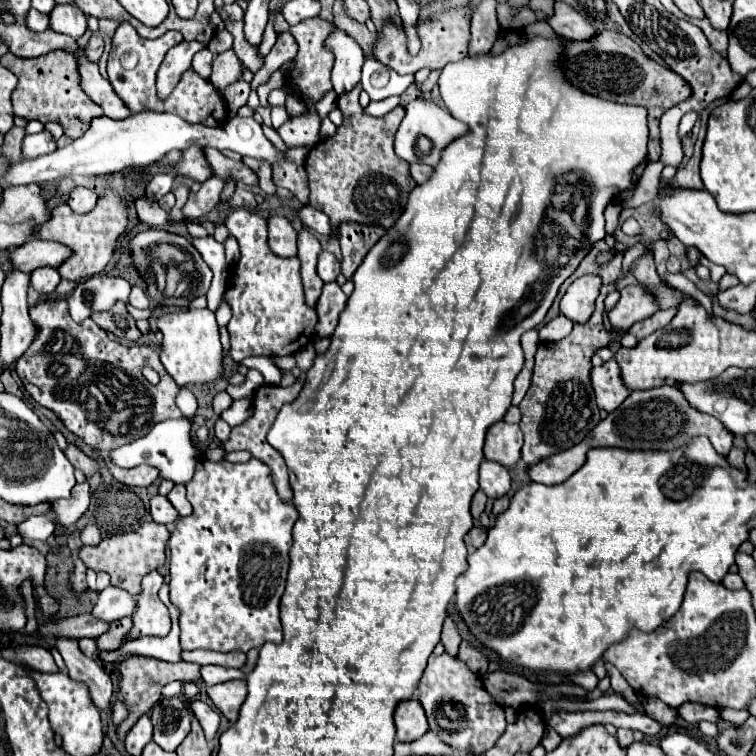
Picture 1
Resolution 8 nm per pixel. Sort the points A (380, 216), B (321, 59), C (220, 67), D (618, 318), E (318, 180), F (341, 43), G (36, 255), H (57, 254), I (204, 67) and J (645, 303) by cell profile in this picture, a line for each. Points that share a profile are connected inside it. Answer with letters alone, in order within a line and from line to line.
A E
B
C
D J
F
G H
I

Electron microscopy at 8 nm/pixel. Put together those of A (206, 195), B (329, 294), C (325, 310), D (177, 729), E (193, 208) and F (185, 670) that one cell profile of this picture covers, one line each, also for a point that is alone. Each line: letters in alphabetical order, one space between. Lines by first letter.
A E
B C
D
F

